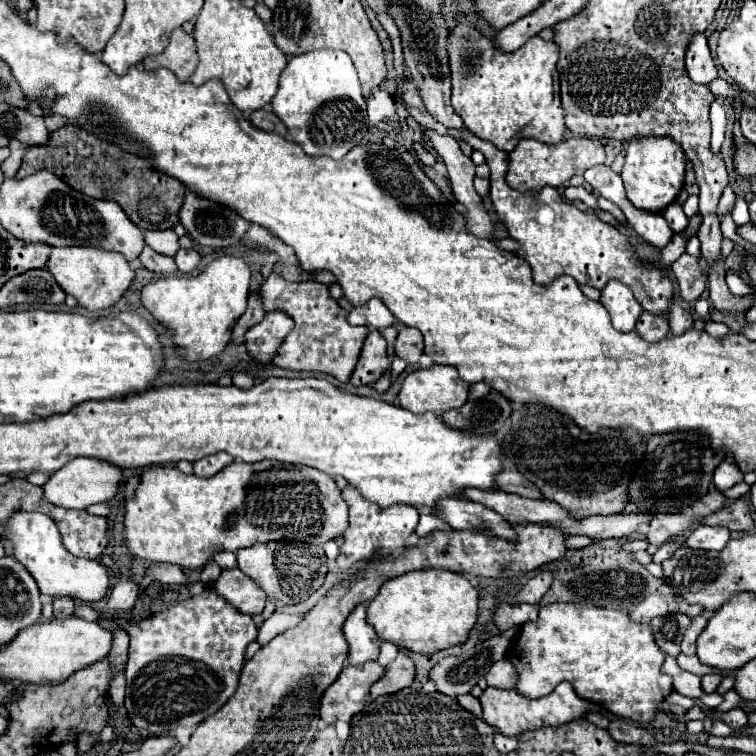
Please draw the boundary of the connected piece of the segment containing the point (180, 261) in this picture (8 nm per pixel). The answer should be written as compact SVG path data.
M179 250L179 254L175 254L175 264L181 272L191 272L197 264L199 264L201 256L195 250Z

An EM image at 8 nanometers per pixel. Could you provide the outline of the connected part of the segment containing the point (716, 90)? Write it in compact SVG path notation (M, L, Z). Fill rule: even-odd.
M715 78L715 82L709 84L709 90L717 96L717 98L725 98L725 96L737 96L741 90L737 86L727 84L723 78Z

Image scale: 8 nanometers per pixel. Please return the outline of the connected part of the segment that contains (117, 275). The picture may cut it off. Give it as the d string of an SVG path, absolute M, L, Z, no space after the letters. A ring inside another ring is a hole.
M67 246L67 248L53 248L49 262L49 272L55 276L57 284L87 310L101 310L113 306L131 286L135 278L135 270L131 270L129 262L123 254L115 254L113 250L99 250L93 246Z

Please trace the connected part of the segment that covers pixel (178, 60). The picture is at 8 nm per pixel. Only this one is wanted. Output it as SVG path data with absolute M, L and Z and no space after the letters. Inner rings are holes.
M181 28L173 30L167 48L155 58L145 58L143 66L147 70L155 70L159 66L165 66L177 78L187 82L197 66L197 50L195 50L193 38L189 34L185 34Z

